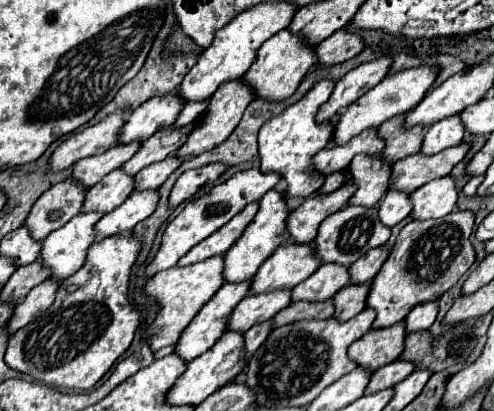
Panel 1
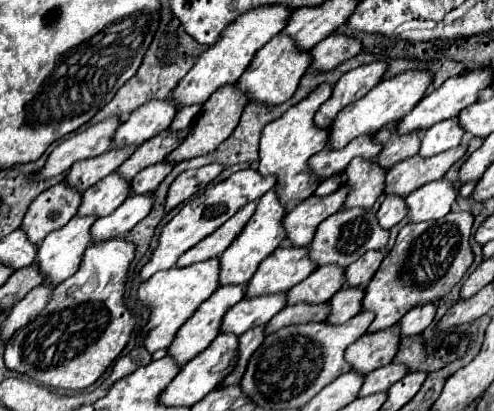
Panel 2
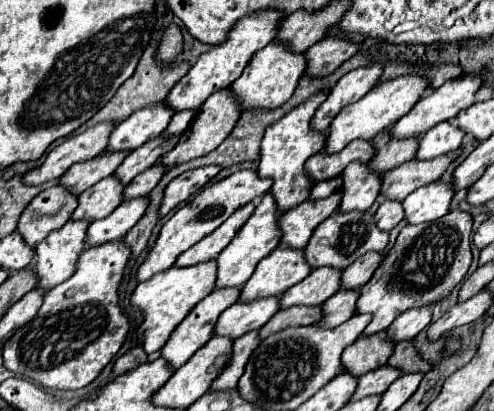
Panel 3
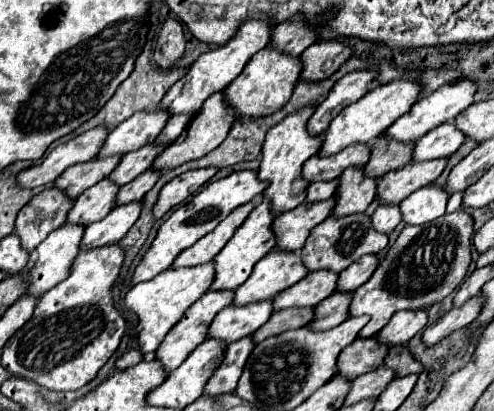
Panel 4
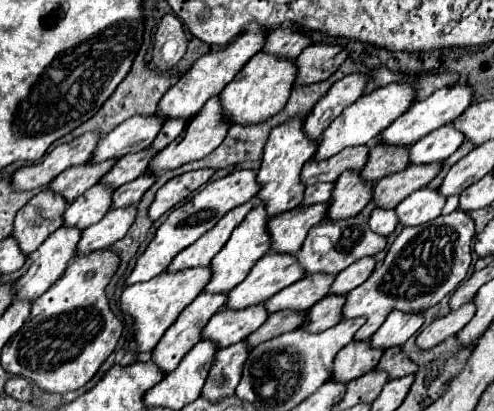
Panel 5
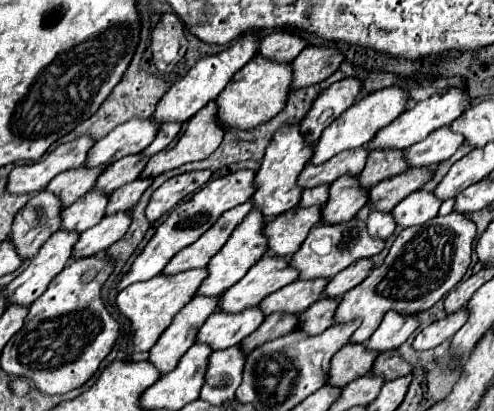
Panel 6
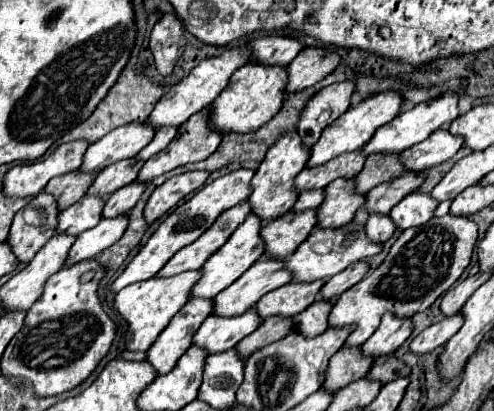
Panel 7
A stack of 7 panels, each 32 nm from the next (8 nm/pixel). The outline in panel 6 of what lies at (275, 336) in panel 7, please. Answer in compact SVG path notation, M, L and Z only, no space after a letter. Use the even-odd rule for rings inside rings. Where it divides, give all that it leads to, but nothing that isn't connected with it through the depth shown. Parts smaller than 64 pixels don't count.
M284 312L270 314L270 316L266 316L264 324L256 332L252 332L248 338L242 340L242 348L248 354L252 348L258 348L260 344L274 340L274 338L280 338L280 336L284 336L296 328L298 328L298 316L296 314L284 314Z

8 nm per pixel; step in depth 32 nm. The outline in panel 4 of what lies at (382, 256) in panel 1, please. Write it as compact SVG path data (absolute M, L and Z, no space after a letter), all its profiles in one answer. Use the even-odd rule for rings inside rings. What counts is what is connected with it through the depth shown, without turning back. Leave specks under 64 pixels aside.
M366 254L354 264L350 264L346 270L340 272L338 292L354 292L356 288L360 288L364 282L368 282L376 266L378 266L378 254Z

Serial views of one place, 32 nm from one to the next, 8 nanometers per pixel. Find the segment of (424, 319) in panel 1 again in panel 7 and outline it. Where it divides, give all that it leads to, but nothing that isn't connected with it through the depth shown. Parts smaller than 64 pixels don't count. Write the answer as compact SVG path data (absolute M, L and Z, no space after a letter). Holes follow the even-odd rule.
M388 312L382 316L382 324L370 336L370 340L362 344L362 350L364 354L374 358L388 352L396 352L406 342L406 338L410 338L412 330L414 330L412 318L398 318L392 312Z

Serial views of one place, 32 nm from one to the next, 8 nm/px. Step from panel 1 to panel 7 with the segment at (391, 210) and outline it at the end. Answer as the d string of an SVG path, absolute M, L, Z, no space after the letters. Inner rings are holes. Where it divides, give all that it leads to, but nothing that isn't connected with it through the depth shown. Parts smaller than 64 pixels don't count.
M370 214L366 222L366 234L372 242L386 242L394 234L396 226L386 214Z

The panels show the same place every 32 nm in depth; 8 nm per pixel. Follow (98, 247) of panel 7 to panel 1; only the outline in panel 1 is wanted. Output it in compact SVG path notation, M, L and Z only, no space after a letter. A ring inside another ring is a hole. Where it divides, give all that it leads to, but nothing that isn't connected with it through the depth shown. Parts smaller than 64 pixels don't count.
M134 190L126 202L122 202L116 210L106 214L96 224L98 238L108 238L112 234L128 234L128 232L132 232L132 228L138 222L146 220L156 210L158 200L160 200L158 190L144 190L144 192Z

